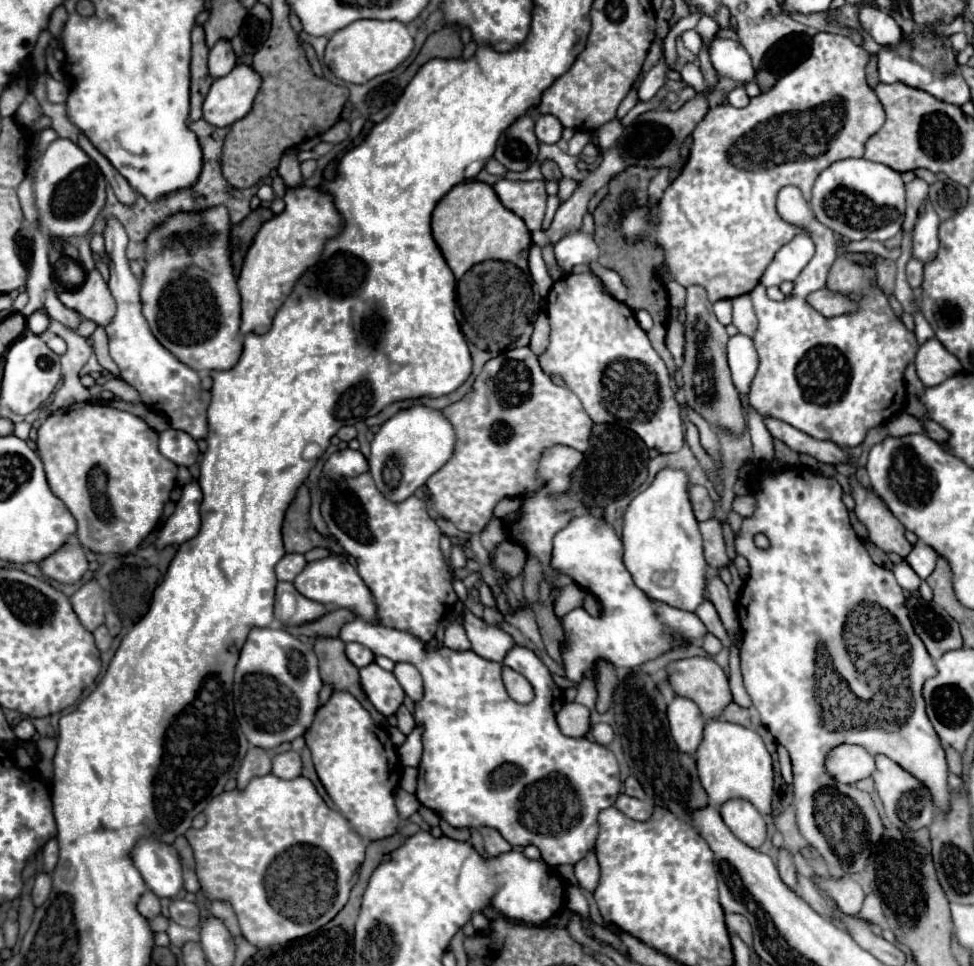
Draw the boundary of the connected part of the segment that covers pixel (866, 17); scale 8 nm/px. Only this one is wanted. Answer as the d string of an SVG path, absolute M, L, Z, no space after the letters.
M861 4L859 22L863 30L881 46L893 46L901 40L901 28L891 14L881 12L877 6Z

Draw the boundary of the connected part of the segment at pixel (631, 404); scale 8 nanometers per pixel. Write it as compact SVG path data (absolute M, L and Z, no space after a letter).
M565 274L553 284L547 296L547 314L551 322L551 342L545 354L539 356L541 368L551 376L559 374L567 388L575 392L595 424L621 424L631 428L647 448L659 452L677 452L685 444L679 404L671 388L671 376L665 362L653 350L647 334L637 324L635 312L623 302L601 292L591 274Z

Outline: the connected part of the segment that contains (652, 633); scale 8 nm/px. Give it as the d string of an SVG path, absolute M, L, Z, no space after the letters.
M583 514L583 516L571 518L571 522L565 528L561 528L553 538L551 568L557 574L573 578L583 590L587 590L589 594L593 594L601 602L599 618L593 618L591 614L587 614L581 608L571 610L563 618L565 642L569 644L569 648L567 648L567 652L561 652L561 656L563 656L563 664L565 664L565 676L575 684L581 684L583 672L587 668L591 668L597 658L609 660L611 664L615 664L615 668L637 668L643 662L653 660L653 658L661 656L663 652L679 646L679 642L673 638L673 634L681 634L685 640L699 640L699 638L703 638L707 634L707 630L705 630L703 622L697 618L697 614L683 612L683 610L677 610L677 608L671 608L671 606L665 606L665 604L653 604L633 584L633 578L631 578L631 574L627 572L627 568L623 564L621 538L617 536L615 528L605 518L599 518L599 516L593 516L593 514Z

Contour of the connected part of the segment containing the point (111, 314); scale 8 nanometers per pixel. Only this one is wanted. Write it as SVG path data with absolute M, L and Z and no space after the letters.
M97 270L89 272L83 286L73 294L59 294L59 300L99 326L107 326L115 318L115 300Z

